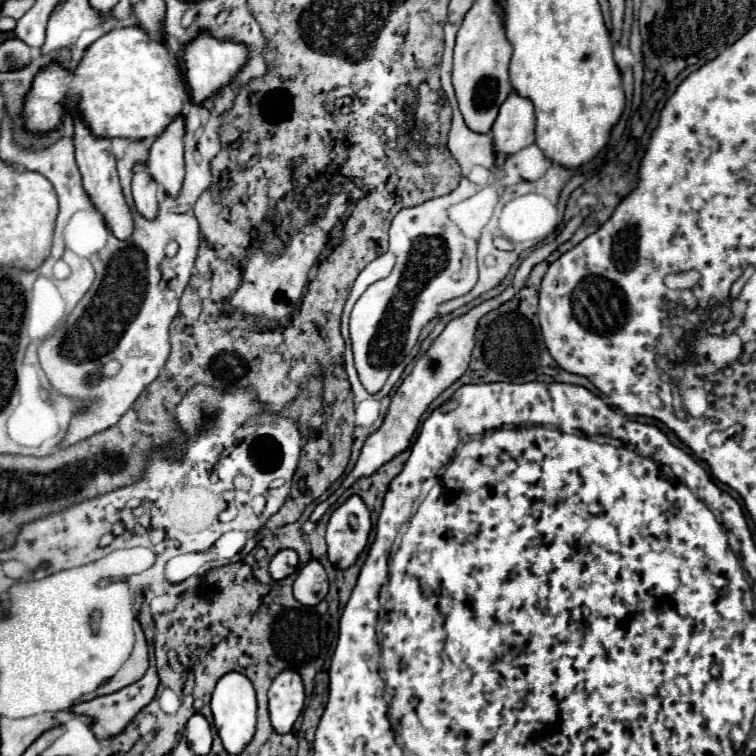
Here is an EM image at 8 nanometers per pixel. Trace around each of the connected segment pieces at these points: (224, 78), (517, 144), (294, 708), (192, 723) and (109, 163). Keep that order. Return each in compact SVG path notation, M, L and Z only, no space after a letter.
M202 31L192 43L186 45L184 49L184 61L186 61L186 83L192 89L194 101L202 103L204 97L210 97L216 93L220 87L230 83L230 79L238 73L238 69L246 63L248 59L248 49L242 43L234 41L218 41L206 31Z
M510 93L492 125L494 149L512 155L522 147L534 143L534 109L532 101Z
M284 669L272 681L268 691L270 697L270 721L278 733L290 733L296 723L300 709L304 707L304 683L300 673Z
M194 713L188 723L186 723L186 739L190 749L196 755L208 755L210 747L212 747L212 731L210 731L210 723L204 719L204 715Z
M78 115L74 117L74 129L76 129L76 135L74 135L76 163L78 163L80 173L82 173L84 189L88 193L88 197L92 199L92 203L104 215L104 219L110 225L110 229L114 231L114 235L118 239L128 239L132 235L132 213L130 213L130 209L126 205L126 199L122 195L122 187L120 187L120 181L118 181L118 173L116 173L116 159L114 159L114 153L112 153L112 143L110 143L110 139L94 137Z

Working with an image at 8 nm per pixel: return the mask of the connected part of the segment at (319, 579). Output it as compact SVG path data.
M310 559L298 569L294 581L294 597L302 605L318 605L328 593L328 577L320 561Z

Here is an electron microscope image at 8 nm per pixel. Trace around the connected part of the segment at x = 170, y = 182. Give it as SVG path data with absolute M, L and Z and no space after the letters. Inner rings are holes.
M178 115L152 143L148 157L150 175L168 195L178 195L184 181L184 117Z

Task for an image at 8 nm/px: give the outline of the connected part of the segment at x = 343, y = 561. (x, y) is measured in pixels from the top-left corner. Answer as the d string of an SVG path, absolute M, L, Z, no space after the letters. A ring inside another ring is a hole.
M358 495L348 497L330 515L326 529L328 559L338 569L348 569L368 543L370 511Z

